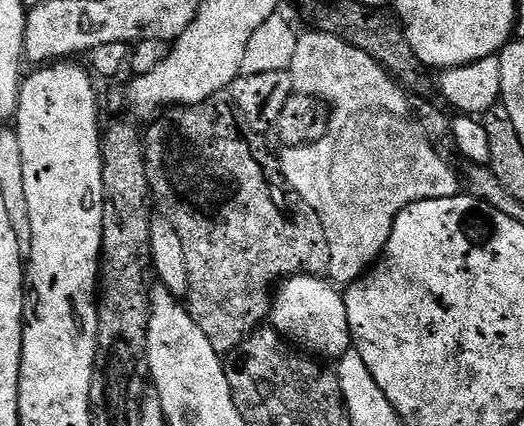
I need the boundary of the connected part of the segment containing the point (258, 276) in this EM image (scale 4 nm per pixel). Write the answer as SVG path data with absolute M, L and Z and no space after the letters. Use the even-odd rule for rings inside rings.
M215 93L213 97L197 105L169 107L163 110L162 115L157 116L149 125L152 126L146 129L144 137L146 175L150 179L153 202L158 206L163 217L170 219L170 223L174 223L174 231L178 231L178 239L182 239L182 252L186 254L186 271L190 271L186 298L187 311L194 319L194 323L198 323L198 327L202 327L202 331L206 331L206 339L210 339L210 347L214 347L214 351L221 355L230 354L251 333L255 333L269 320L274 290L278 283L289 277L301 275L319 277L327 274L330 267L330 243L326 243L326 231L322 231L322 223L316 212L288 186L288 181L279 164L273 158L271 161L266 154L260 153L261 134L248 128L247 123L242 120L240 113L236 110L236 104L232 102L231 96Z

